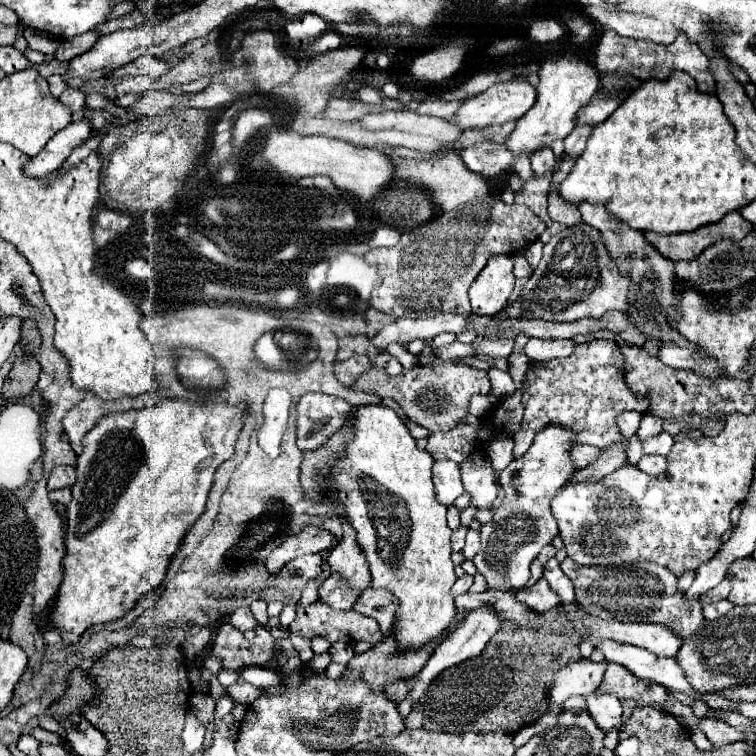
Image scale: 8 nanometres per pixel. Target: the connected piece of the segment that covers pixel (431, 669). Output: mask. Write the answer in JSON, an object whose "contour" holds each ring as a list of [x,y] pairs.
{"contour":[[[485,604],[483,608],[477,608],[477,610],[473,610],[473,612],[469,612],[469,614],[465,616],[465,620],[461,622],[461,626],[459,626],[455,632],[451,632],[451,634],[437,646],[437,650],[431,654],[429,662],[425,664],[425,668],[423,668],[417,676],[411,678],[411,682],[413,682],[413,684],[411,684],[411,700],[413,700],[413,706],[419,702],[419,698],[427,692],[427,688],[431,686],[431,682],[433,682],[443,670],[447,670],[447,668],[451,668],[451,666],[457,666],[459,662],[465,662],[465,660],[469,660],[469,658],[479,656],[479,654],[483,652],[483,648],[487,646],[487,642],[493,638],[493,634],[501,628],[501,624],[503,624],[501,616],[499,616],[489,604]]]}

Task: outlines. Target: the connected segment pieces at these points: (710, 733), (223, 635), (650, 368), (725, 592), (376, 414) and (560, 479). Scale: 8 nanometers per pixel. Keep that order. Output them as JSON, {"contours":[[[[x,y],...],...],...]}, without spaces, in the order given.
{"contours":[[[[701,718],[699,720],[699,728],[703,730],[703,734],[715,744],[715,746],[723,746],[723,744],[731,744],[731,742],[737,742],[737,740],[743,740],[743,734],[749,730],[749,728],[733,728],[725,722],[719,722],[719,720],[711,720],[711,718]]],[[[227,622],[219,628],[211,654],[223,660],[223,668],[237,670],[243,666],[267,664],[273,654],[273,646],[275,642],[267,628],[257,626],[253,630],[253,636],[245,636]]],[[[615,336],[615,342],[621,346],[621,352],[625,356],[625,382],[631,386],[633,392],[647,396],[651,400],[647,412],[663,418],[663,428],[671,436],[677,436],[681,432],[691,432],[691,430],[701,430],[703,436],[715,436],[723,430],[723,420],[727,414],[733,412],[751,414],[755,408],[753,396],[751,396],[751,408],[747,404],[747,396],[751,388],[749,380],[737,380],[737,378],[707,380],[691,370],[669,368],[659,360],[659,356],[649,354],[641,346],[627,344],[621,336]]],[[[727,574],[727,576],[725,576],[725,580],[723,580],[719,586],[711,588],[711,590],[705,594],[705,598],[707,598],[707,600],[713,600],[713,602],[727,598],[727,596],[729,596],[729,592],[731,592],[731,584],[733,584],[733,578]]],[[[381,404],[359,406],[357,412],[349,418],[355,438],[347,446],[347,456],[341,458],[331,474],[335,484],[331,486],[331,496],[345,504],[341,518],[349,518],[351,526],[357,530],[357,542],[363,548],[369,568],[371,568],[371,586],[387,588],[399,598],[399,610],[395,612],[397,628],[395,638],[403,650],[419,648],[429,640],[437,638],[455,618],[455,604],[451,586],[457,580],[453,562],[451,562],[451,528],[447,526],[447,508],[437,502],[431,480],[433,458],[417,450],[415,438],[409,434],[409,428],[401,418]]],[[[549,426],[539,432],[525,456],[513,460],[499,474],[505,498],[493,508],[493,520],[481,526],[481,550],[473,558],[473,564],[485,576],[491,590],[511,590],[527,584],[531,562],[559,534],[549,502],[573,474],[569,452],[571,432],[567,428]]]]}

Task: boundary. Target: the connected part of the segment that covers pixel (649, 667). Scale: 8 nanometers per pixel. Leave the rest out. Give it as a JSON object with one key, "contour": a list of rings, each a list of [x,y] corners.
{"contour":[[[603,640],[595,644],[597,650],[603,652],[607,662],[617,662],[629,668],[635,676],[653,680],[663,684],[665,688],[673,688],[673,692],[685,692],[691,694],[691,698],[697,694],[691,684],[687,684],[683,670],[675,662],[675,658],[659,658],[639,646],[631,644],[619,644],[613,640]]]}

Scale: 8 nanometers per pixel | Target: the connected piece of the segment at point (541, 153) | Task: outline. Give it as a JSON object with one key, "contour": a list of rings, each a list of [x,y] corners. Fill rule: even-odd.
{"contour":[[[547,146],[547,148],[539,148],[531,154],[531,166],[535,170],[535,176],[541,176],[545,172],[551,172],[555,170],[557,166],[557,158],[553,154],[553,150]]]}

